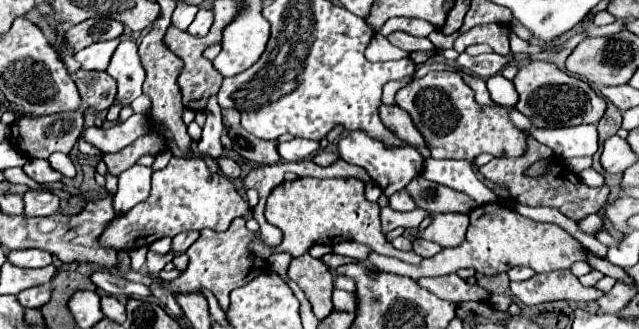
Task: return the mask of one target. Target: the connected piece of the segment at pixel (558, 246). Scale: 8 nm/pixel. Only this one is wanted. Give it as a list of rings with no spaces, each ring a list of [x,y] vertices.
[[[501,203],[479,205],[469,213],[469,221],[471,223],[467,229],[467,237],[459,247],[443,249],[441,253],[423,259],[421,265],[409,265],[393,257],[383,257],[375,251],[369,253],[367,261],[381,271],[405,275],[411,279],[419,279],[423,275],[431,275],[431,277],[449,275],[463,267],[471,267],[479,275],[497,275],[517,265],[527,265],[535,273],[549,273],[555,269],[569,269],[571,263],[575,261],[585,261],[585,255],[581,251],[583,247],[569,233],[561,231],[561,227],[553,227],[551,223],[535,223]]]

